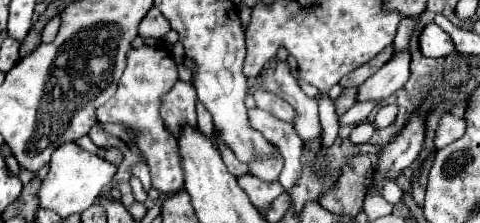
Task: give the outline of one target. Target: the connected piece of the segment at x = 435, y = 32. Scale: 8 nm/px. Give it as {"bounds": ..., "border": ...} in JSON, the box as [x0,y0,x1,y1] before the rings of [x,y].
{"bounds":[419,24,453,58],"border":[[[427,24],[423,30],[421,30],[421,36],[419,36],[419,50],[423,56],[429,56],[429,58],[443,58],[447,54],[453,52],[453,40],[449,38],[447,32],[443,32],[437,24]]]}

